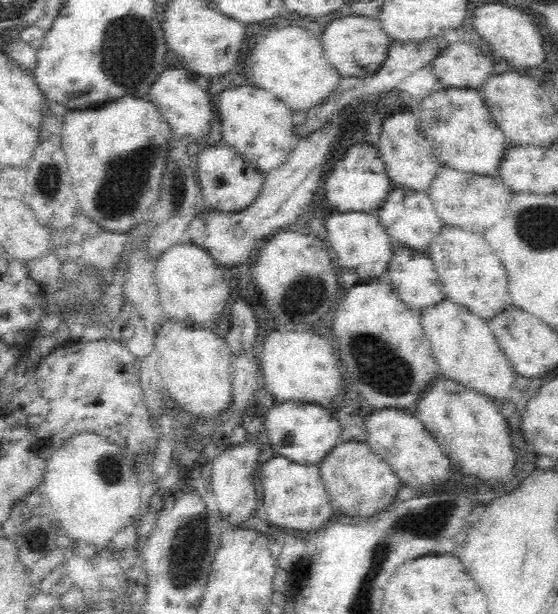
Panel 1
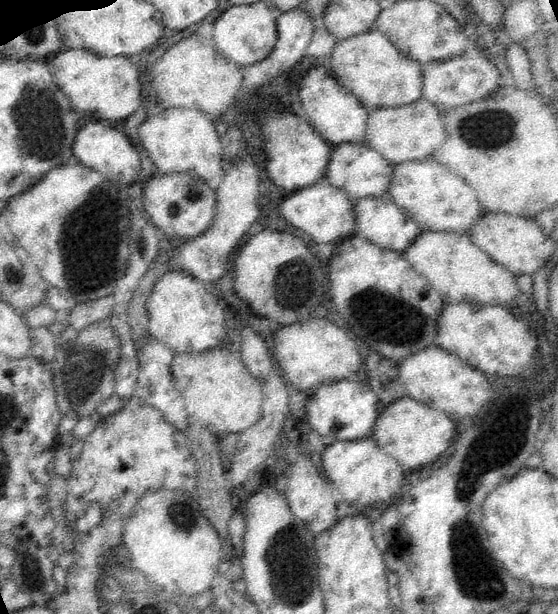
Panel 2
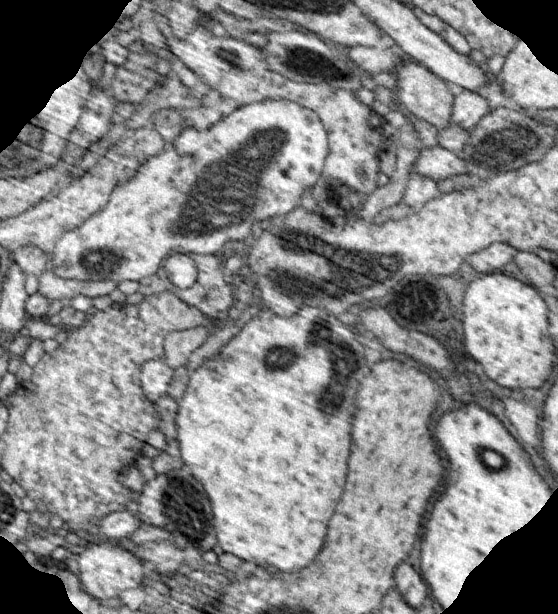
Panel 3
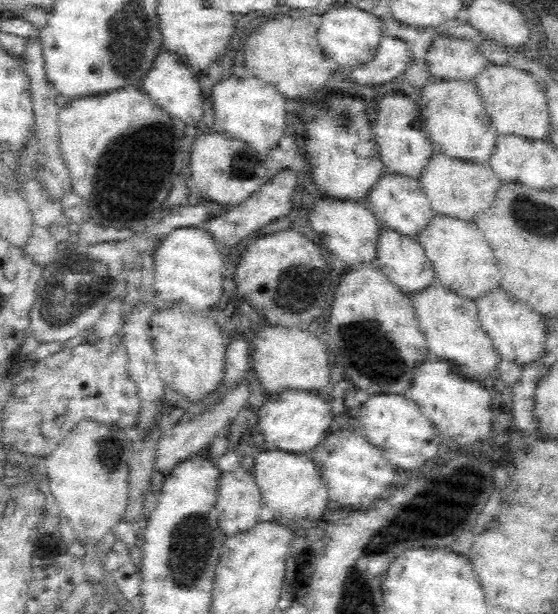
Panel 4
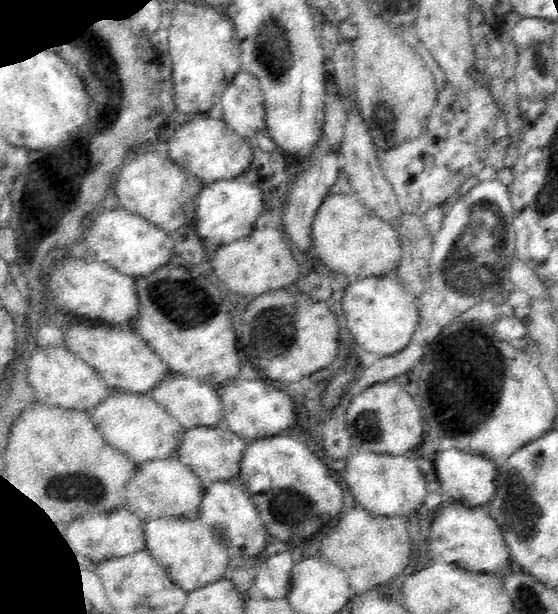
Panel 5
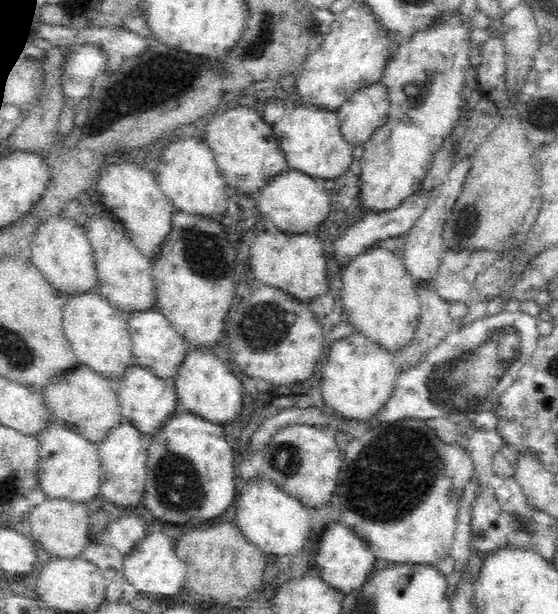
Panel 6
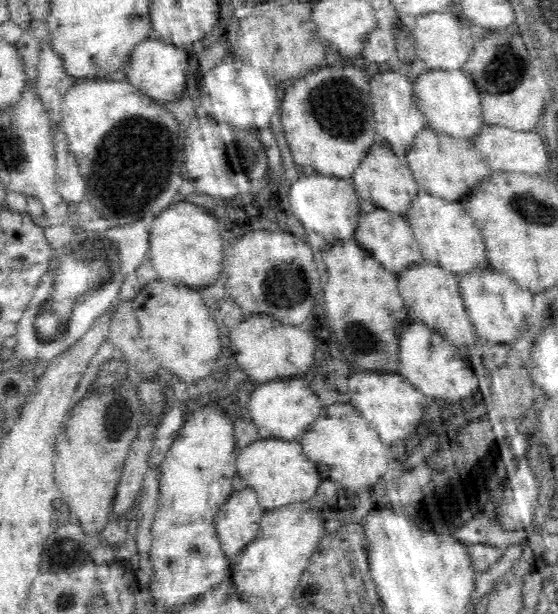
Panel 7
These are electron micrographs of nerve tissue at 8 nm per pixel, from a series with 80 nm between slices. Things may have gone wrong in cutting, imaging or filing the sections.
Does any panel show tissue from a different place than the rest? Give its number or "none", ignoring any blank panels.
3

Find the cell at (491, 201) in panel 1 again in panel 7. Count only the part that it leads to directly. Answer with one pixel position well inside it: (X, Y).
(451, 169)

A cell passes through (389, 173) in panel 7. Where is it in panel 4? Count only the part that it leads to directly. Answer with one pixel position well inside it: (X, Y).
(399, 203)

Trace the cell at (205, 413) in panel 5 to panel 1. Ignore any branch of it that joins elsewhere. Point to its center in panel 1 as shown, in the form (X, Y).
(411, 274)

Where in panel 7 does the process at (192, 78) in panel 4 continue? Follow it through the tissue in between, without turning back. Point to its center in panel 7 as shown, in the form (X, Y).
(159, 70)

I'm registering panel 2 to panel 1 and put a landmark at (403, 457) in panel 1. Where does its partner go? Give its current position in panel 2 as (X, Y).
(451, 398)

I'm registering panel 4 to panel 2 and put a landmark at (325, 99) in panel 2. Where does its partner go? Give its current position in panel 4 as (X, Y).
(401, 132)

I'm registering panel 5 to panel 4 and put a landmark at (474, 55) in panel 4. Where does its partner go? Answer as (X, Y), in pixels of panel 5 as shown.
(191, 613)

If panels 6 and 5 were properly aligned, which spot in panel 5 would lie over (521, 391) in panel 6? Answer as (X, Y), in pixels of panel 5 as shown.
(527, 242)

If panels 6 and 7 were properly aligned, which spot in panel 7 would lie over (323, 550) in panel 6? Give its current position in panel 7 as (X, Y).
(184, 79)

